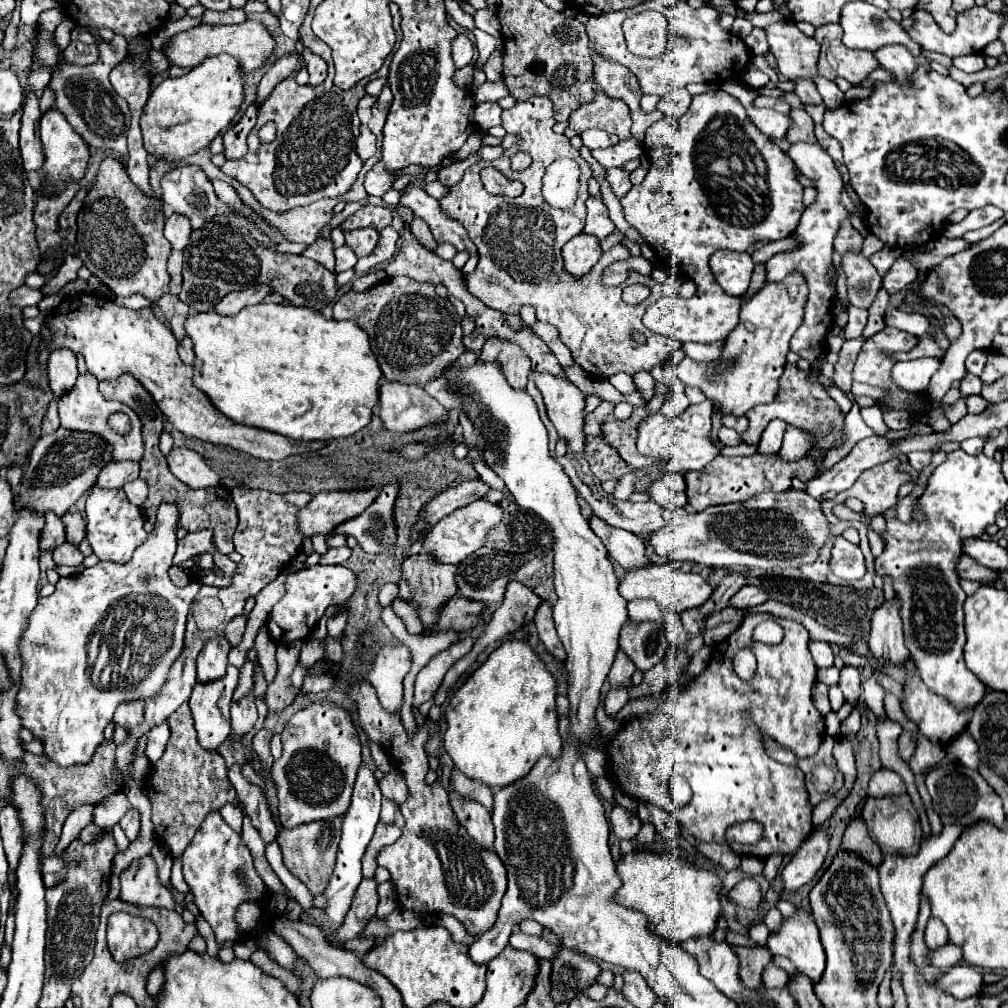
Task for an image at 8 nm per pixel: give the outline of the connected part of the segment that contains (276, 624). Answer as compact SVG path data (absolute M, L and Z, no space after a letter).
M316 564L296 574L290 574L286 580L286 596L272 608L266 622L270 636L280 644L294 642L298 638L302 640L308 638L308 634L312 634L314 626L318 624L326 608L330 604L344 604L354 594L354 588L356 588L354 572L340 564L334 564L334 566Z

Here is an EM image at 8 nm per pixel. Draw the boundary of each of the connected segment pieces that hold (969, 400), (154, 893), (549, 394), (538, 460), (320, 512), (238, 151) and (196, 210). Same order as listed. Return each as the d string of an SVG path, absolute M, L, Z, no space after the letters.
M969 395L965 397L965 403L969 414L977 414L978 412L986 411L988 404L991 404L981 397L981 395Z
M150 854L136 858L126 870L120 874L122 892L120 898L138 906L162 906L174 908L176 902L172 892L160 882L158 866Z
M532 372L532 380L544 396L548 418L558 430L558 436L568 442L570 452L584 454L586 432L584 432L584 394L568 380Z
M476 362L468 370L456 370L450 366L448 370L442 372L436 380L428 382L424 390L436 398L444 408L466 408L476 432L486 438L486 452L484 452L484 462L506 482L506 488L512 492L516 502L524 508L530 508L538 512L544 522L548 524L556 544L554 544L554 572L556 572L556 594L558 602L554 606L554 624L558 630L558 636L566 648L566 670L570 674L570 686L568 686L568 698L572 704L570 710L570 732L572 732L572 742L586 742L590 744L594 732L596 732L596 722L594 722L594 710L600 702L600 688L604 680L608 678L610 666L614 662L616 650L618 650L618 636L628 620L628 600L622 598L618 592L618 578L612 570L612 562L608 560L608 550L602 544L602 540L592 532L588 520L580 514L578 502L576 502L576 490L570 484L570 478L564 474L562 466L550 456L548 452L548 434L546 428L538 416L536 404L526 392L518 392L508 386L504 380L500 368L494 362L488 362L486 366Z
M378 486L378 490L332 490L316 494L312 502L298 514L302 534L328 534L338 524L362 514L366 506L374 502L380 490L382 486Z
M250 104L246 108L246 112L242 114L242 118L238 120L238 124L234 124L226 130L226 134L224 134L224 146L226 146L224 156L228 160L236 160L236 158L242 158L246 154L246 136L256 122L256 112L258 112L256 104Z
M180 166L170 170L162 178L162 200L174 208L174 212L190 218L192 228L200 230L216 218L218 196L212 182L198 166Z

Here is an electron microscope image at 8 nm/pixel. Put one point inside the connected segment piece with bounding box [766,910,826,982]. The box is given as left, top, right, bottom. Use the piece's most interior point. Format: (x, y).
(798, 940)

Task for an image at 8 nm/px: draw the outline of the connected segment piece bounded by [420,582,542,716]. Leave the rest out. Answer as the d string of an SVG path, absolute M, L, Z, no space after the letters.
M510 582L508 586L506 586L506 594L504 594L504 600L502 600L502 604L496 608L496 612L494 612L494 616L492 616L492 620L486 624L486 628L484 628L484 632L482 632L482 636L476 640L476 644L474 644L474 648L464 656L464 658L460 658L448 672L446 672L446 676L444 676L444 684L440 686L440 690L438 690L438 694L436 694L436 698L434 700L428 700L424 706L420 706L420 714L422 716L428 716L428 710L430 710L430 706L432 704L442 704L444 700L446 700L446 692L448 692L448 688L450 686L454 686L454 682L456 682L456 678L464 672L464 670L468 670L468 666L476 660L476 656L486 648L486 646L490 646L490 644L494 644L498 638L502 638L502 636L506 636L506 634L510 634L510 632L514 632L514 630L518 630L518 628L522 628L522 626L526 626L532 618L534 618L534 612L536 612L536 608L538 608L538 604L540 604L542 600L530 590L530 588L526 588L524 584L520 584L520 582Z

